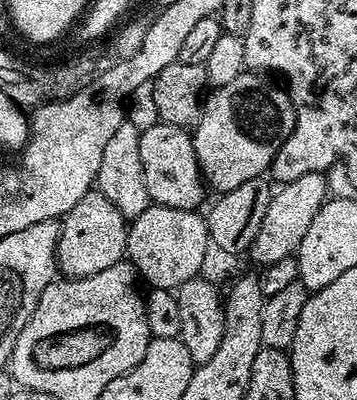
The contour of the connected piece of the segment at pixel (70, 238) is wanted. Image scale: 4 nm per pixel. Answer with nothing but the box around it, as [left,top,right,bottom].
[57,190,129,278]

